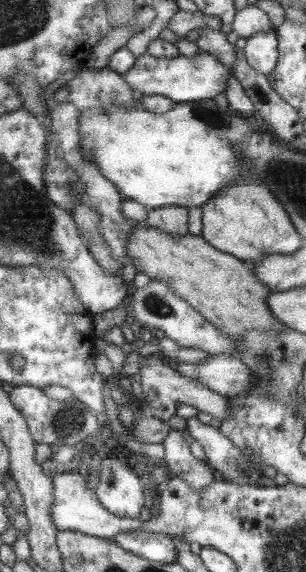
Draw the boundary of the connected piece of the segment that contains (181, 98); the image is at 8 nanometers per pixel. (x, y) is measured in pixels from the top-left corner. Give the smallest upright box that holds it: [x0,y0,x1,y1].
[124,49,234,103]

